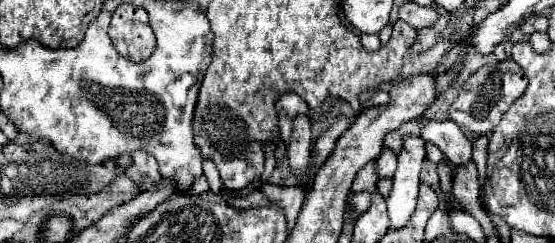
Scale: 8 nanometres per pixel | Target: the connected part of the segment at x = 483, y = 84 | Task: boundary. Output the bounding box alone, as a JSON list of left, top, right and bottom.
[450,58,528,134]

